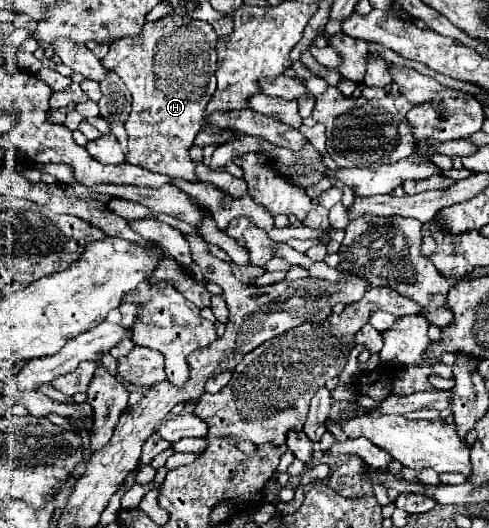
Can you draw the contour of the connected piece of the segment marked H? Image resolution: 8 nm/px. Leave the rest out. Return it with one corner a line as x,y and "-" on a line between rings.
167,16
167,18
161,18
161,20
155,20
155,22
145,22
143,30
135,36
127,36
127,38
121,38
117,42
113,42
109,46
109,54
103,58
103,66
117,72
121,76
121,80
125,82
125,86
129,88
129,92
133,94
133,110
131,114
127,116
125,120
125,130
129,134
129,152
127,152
127,162
133,164
133,166
141,166
149,172
159,172
159,174
167,174
171,178
181,178
181,180
187,180
187,182
199,182
197,174
195,174
195,164
189,156
189,148
193,146
193,140
197,136
197,132
201,130
201,124
203,124
203,112
205,112
205,106
207,102
211,100
213,96
213,90
215,90
215,64
217,64
217,50
215,50
215,42
217,42
217,34
215,30
207,24
207,22
201,22
201,20
193,20
191,16

